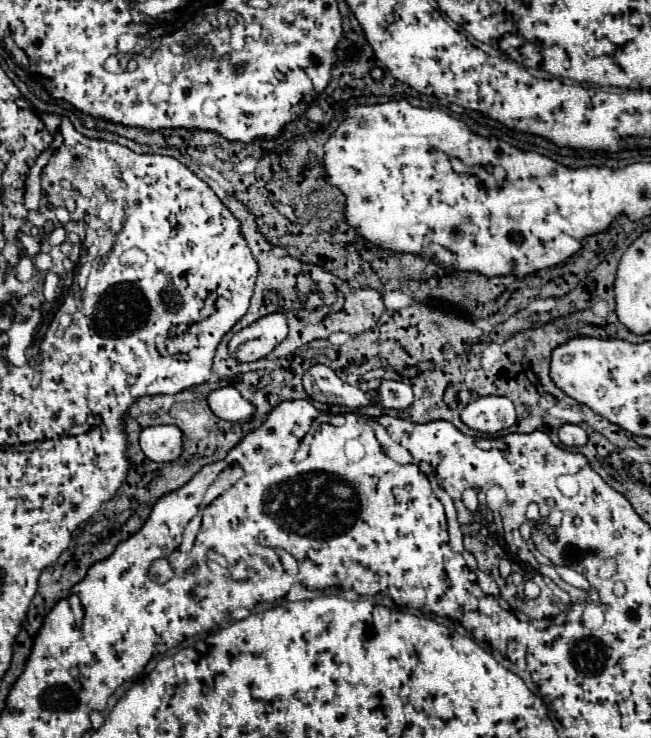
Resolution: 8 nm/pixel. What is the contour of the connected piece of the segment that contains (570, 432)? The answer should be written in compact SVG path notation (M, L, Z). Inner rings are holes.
M563 425L561 427L561 443L567 447L579 447L587 443L587 433L579 425Z

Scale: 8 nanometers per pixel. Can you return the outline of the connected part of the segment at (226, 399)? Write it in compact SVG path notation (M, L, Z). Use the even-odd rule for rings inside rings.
M233 385L221 387L209 395L209 407L211 411L225 419L225 421L237 421L245 423L255 415L255 405L239 395L239 391Z

